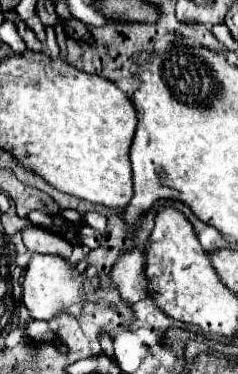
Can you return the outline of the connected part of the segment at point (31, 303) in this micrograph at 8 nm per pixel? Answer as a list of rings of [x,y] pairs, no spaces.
[[[33,253],[25,267],[25,277],[23,277],[23,303],[29,311],[31,321],[35,321],[35,319],[51,321],[57,315],[61,315],[63,311],[79,309],[85,303],[79,299],[79,291],[83,289],[85,283],[87,283],[85,273],[75,275],[75,267],[71,263],[67,263],[65,259],[61,259],[57,255]]]

